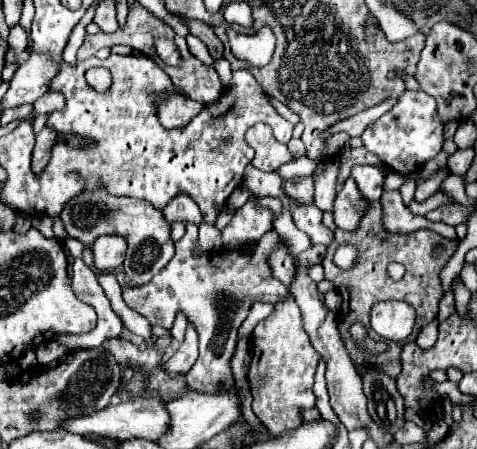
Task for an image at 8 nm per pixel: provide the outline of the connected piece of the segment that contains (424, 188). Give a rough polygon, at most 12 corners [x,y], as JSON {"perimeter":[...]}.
{"perimeter":[[438,171],[428,181],[418,181],[416,201],[438,193],[450,171]]}

